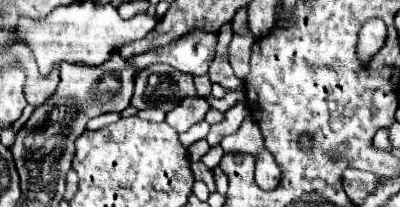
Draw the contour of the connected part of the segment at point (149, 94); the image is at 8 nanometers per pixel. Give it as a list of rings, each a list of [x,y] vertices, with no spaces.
[[[149,65],[137,75],[131,105],[135,109],[161,109],[177,107],[185,97],[195,97],[197,89],[193,77],[169,65]]]

